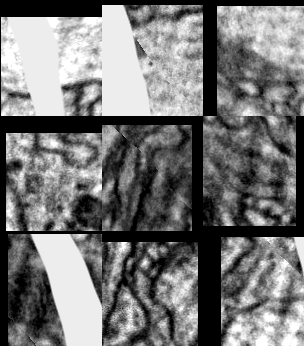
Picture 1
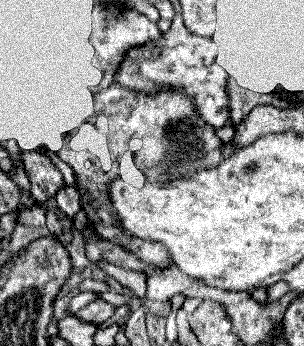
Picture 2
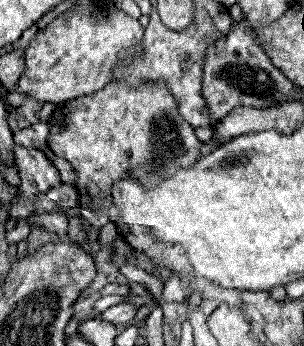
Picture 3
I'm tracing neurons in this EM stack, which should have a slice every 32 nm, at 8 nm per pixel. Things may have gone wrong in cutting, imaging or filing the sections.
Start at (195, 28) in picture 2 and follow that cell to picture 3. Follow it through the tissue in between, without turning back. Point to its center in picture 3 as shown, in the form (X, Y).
(174, 7)

